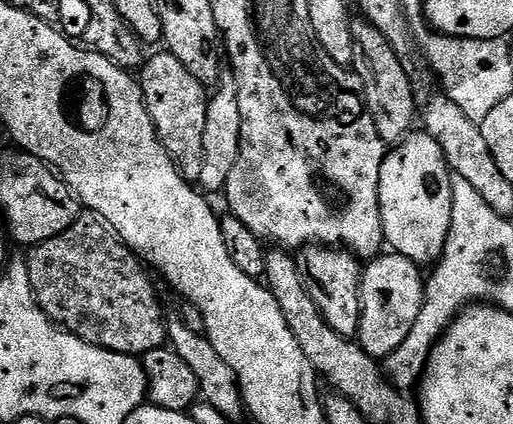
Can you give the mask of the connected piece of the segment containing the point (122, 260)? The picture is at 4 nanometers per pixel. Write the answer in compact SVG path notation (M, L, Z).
M80 213L79 219L61 236L45 240L39 246L26 251L25 261L29 272L29 284L35 293L37 304L50 316L56 326L76 334L94 346L103 346L118 354L142 356L153 348L167 346L168 319L163 319L159 307L159 294L155 286L143 275L144 263L128 246L119 241L111 227L97 214Z

